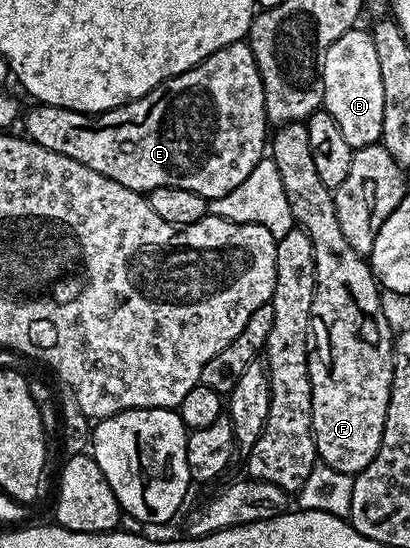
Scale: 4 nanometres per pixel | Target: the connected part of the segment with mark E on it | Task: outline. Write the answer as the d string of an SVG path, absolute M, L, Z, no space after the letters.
M246 40L220 48L188 72L164 80L143 98L102 114L81 114L45 104L34 104L31 107L24 114L25 133L30 141L68 156L92 168L92 172L100 172L108 176L108 180L124 184L124 188L139 192L149 192L156 188L188 188L188 192L196 192L208 200L219 198L248 180L252 168L256 168L256 164L264 157L262 149L268 146L262 77L256 56Z

